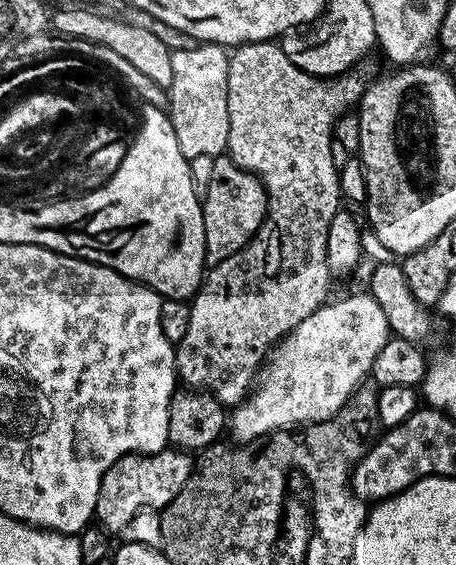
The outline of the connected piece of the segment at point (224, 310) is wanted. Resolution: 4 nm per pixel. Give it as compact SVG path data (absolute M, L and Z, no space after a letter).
M276 42L242 44L229 55L226 106L230 114L230 134L228 135L226 152L239 168L245 168L246 171L253 172L262 182L262 186L268 195L268 209L264 215L262 226L252 235L252 241L242 250L230 254L230 258L211 265L207 269L204 279L200 282L200 289L197 290L195 296L190 301L192 305L192 309L190 310L190 326L186 329L186 335L182 337L182 342L175 345L176 374L183 383L184 380L188 383L185 385L189 389L206 392L225 406L239 404L241 400L247 397L250 389L253 387L258 375L258 369L265 363L268 353L272 351L272 345L279 344L289 332L296 329L298 322L310 318L310 314L314 314L314 310L321 308L329 299L328 231L330 230L330 222L334 222L336 213L341 211L342 208L338 160L332 157L332 148L334 149L333 128L340 116L347 113L353 106L359 105L368 85L379 75L380 70L378 70L377 64L372 59L373 57L370 56L365 57L360 62L354 64L347 72L337 75L335 78L321 78L319 75L306 73L298 66L292 65L290 58L283 52L281 45Z

